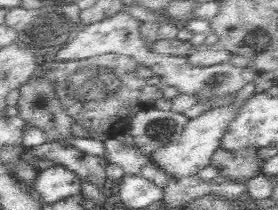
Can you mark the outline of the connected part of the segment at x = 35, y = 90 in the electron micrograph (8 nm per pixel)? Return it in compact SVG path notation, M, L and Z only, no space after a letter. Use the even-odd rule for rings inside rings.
M46 76L33 77L20 88L17 104L19 117L38 127L45 136L45 142L74 146L74 121L65 113L55 97L55 90Z

